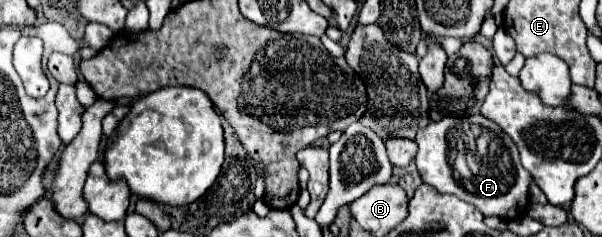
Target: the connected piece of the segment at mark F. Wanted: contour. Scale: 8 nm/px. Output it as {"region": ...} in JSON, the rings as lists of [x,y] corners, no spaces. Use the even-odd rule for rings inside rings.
{"region":[[[465,115],[465,117],[443,117],[441,121],[431,121],[425,129],[417,133],[417,169],[423,179],[423,183],[435,187],[439,193],[455,195],[471,205],[475,205],[485,217],[501,217],[501,219],[517,219],[527,211],[529,205],[529,185],[531,175],[519,161],[519,151],[509,135],[503,133],[503,129],[483,115]]]}

